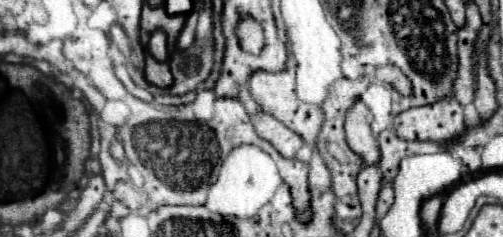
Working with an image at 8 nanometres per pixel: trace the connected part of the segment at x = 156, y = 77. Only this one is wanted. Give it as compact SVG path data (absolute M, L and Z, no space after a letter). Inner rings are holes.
M146 54L146 80L154 86L168 88L172 84L170 66L166 62L158 62L150 54Z

